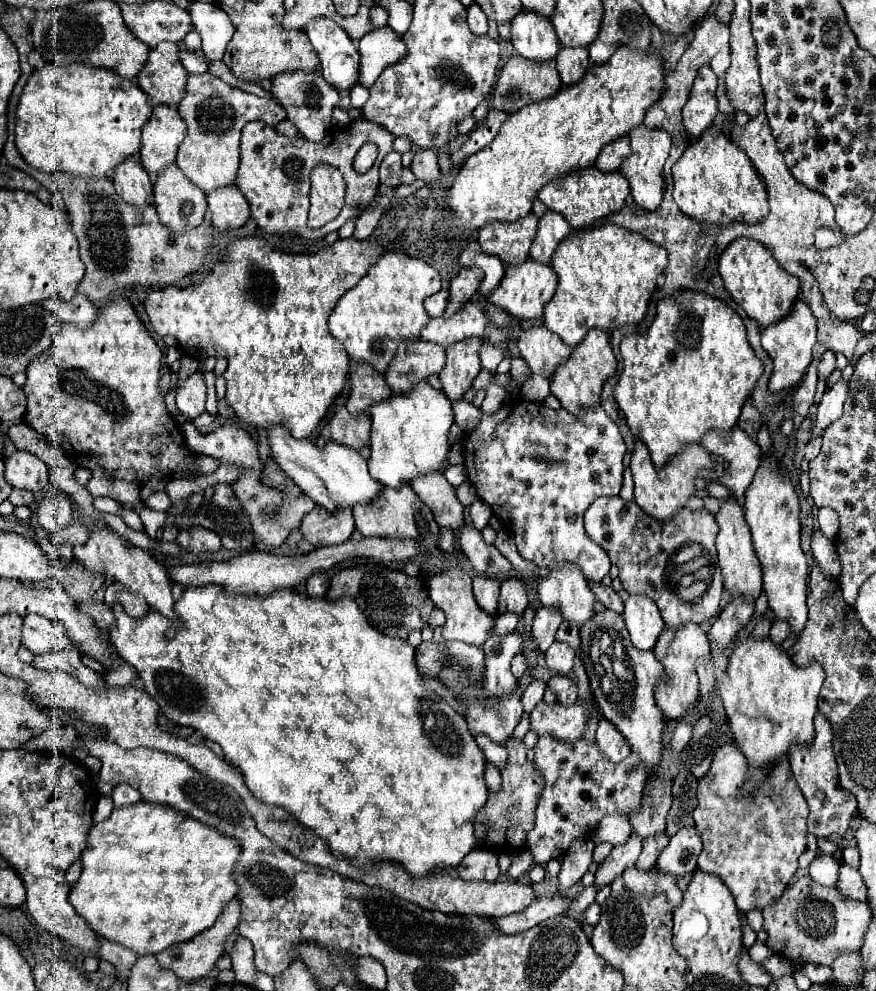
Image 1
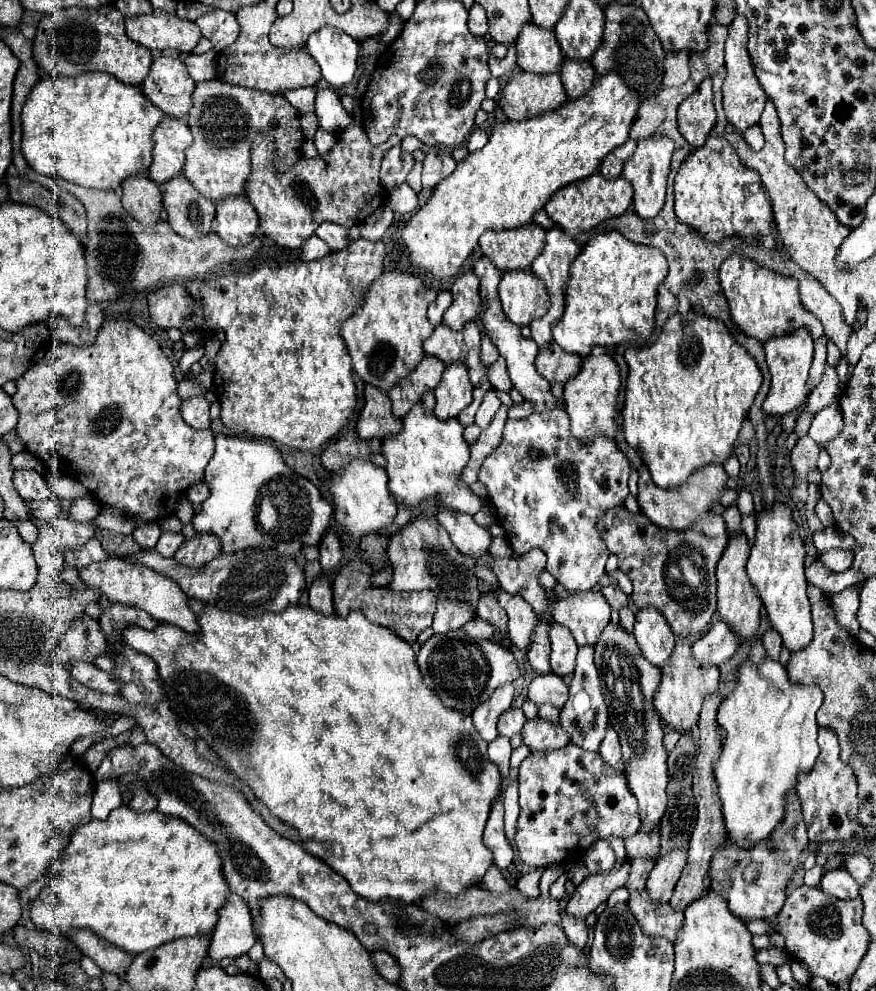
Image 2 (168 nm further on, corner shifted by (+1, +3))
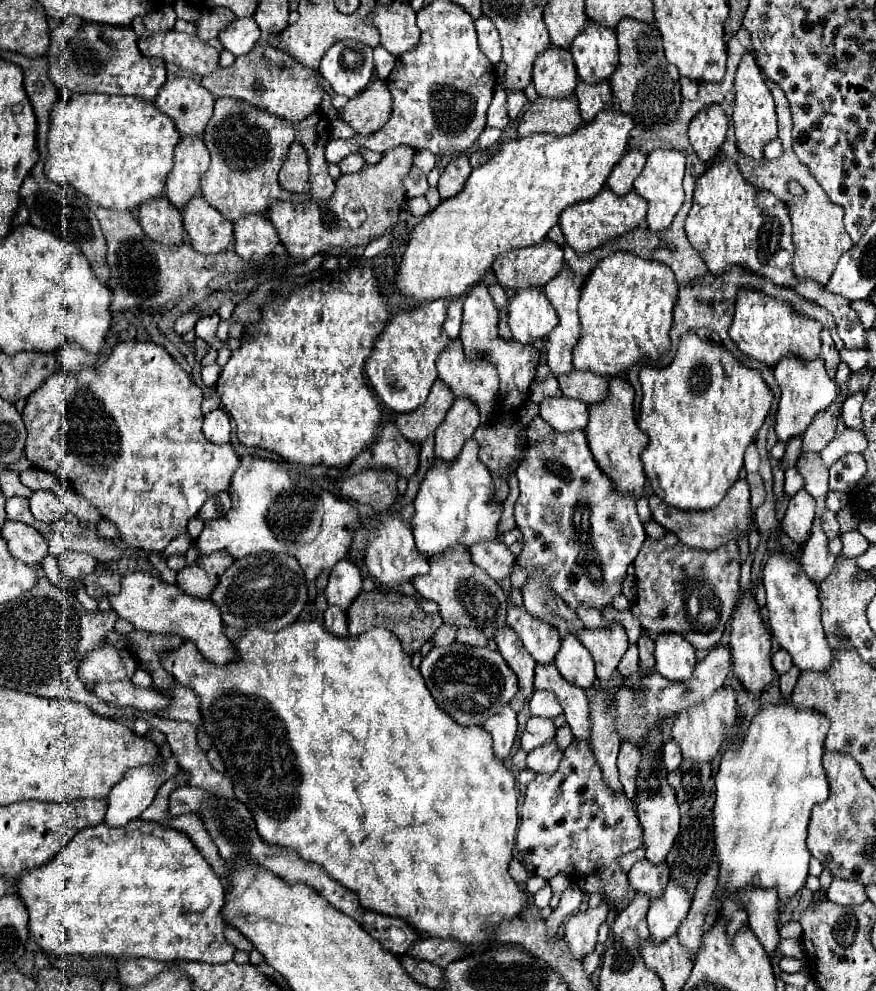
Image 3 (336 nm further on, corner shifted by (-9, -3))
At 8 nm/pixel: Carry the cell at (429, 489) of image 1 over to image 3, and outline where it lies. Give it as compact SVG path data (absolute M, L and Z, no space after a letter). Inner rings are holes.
M498 539L498 541L480 541L468 547L472 563L484 569L494 581L502 581L510 575L510 567L516 561L516 555Z

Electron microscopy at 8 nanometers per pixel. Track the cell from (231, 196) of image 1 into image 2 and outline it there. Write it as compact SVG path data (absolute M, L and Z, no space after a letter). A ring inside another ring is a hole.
M246 195L226 197L216 205L216 233L232 247L244 247L258 229L258 213Z

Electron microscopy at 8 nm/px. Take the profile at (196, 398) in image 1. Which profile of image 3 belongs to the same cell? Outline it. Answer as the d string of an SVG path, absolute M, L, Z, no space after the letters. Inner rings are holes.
M212 411L204 417L202 425L204 437L212 443L228 443L230 441L230 419L224 411Z

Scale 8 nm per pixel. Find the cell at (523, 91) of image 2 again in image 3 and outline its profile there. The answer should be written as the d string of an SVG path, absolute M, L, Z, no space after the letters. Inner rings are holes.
M574 95L564 99L538 97L526 105L526 111L518 125L518 135L528 137L532 133L568 135L582 123L578 101Z

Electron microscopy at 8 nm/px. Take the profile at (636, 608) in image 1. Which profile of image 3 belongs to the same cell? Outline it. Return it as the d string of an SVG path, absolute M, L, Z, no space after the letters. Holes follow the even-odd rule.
M660 633L656 637L656 671L670 681L684 681L692 675L696 655L694 647L678 633Z

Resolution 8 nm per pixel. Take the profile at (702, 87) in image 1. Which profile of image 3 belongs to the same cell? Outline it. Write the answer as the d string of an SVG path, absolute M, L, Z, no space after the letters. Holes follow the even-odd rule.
M712 103L696 113L696 117L690 121L688 137L696 151L696 155L710 163L714 161L716 153L720 153L720 147L726 139L728 131L728 119L720 103Z

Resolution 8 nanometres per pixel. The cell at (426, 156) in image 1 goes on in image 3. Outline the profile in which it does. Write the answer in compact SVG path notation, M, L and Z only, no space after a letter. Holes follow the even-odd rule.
M460 155L456 159L452 159L446 169L442 171L440 175L440 181L438 181L438 191L440 191L440 197L442 199L448 199L448 197L454 197L458 191L462 191L468 175L470 175L472 167L468 163L468 157L466 155Z

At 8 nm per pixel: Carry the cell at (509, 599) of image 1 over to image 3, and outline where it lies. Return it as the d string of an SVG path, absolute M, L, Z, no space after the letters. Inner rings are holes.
M508 607L508 625L520 635L526 651L536 663L552 663L560 647L558 631L538 617L532 617L524 607Z

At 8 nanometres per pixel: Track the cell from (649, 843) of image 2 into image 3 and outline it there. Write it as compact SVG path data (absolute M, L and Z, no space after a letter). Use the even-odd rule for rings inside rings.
M648 859L638 861L628 873L630 887L634 891L644 891L650 897L658 897L664 891L668 877L670 877L668 863L654 865L654 863L648 863Z

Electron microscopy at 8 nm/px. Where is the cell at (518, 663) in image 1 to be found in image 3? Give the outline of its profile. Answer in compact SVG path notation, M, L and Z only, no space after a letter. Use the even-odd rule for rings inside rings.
M458 641L448 647L434 647L424 657L420 673L440 709L462 725L482 725L484 719L496 715L496 711L500 711L502 705L510 703L518 693L516 673L508 667L498 651L492 651L488 647L478 649Z

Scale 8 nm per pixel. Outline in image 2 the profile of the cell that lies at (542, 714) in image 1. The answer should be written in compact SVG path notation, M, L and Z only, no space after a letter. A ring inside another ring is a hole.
M532 719L522 729L522 741L530 751L552 751L568 745L570 737L560 725L554 727L550 721Z

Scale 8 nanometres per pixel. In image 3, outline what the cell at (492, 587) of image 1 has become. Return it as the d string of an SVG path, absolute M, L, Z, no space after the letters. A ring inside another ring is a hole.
M508 625L496 629L496 639L494 641L498 645L500 655L506 659L506 663L518 675L520 691L522 691L524 699L528 701L532 691L534 691L534 667L536 667L536 661L528 655L528 651L520 643L520 637L516 635L516 631L512 627L508 627Z

